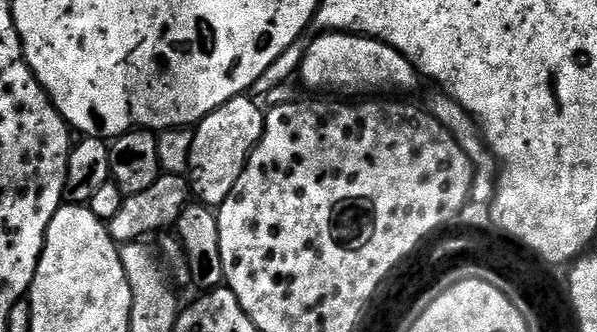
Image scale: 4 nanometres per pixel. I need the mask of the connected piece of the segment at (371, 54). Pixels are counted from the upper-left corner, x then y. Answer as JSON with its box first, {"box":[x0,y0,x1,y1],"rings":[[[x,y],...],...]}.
{"box":[300,31,416,97],"rings":[[[344,31],[315,34],[310,44],[305,44],[302,53],[300,79],[318,91],[347,91],[347,96],[362,97],[365,91],[406,91],[416,80],[414,66],[396,49],[392,49],[379,39],[371,39],[368,35],[356,35]]]}

